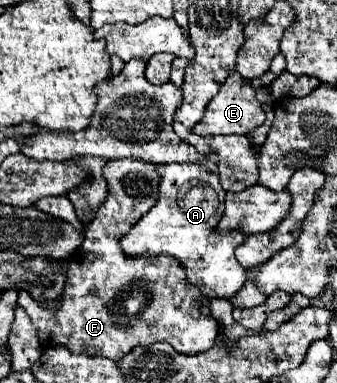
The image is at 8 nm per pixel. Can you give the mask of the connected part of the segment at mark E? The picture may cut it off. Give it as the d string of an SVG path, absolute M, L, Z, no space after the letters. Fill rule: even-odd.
M232 73L220 87L218 95L208 103L202 121L194 127L194 133L198 135L248 135L252 129L262 125L264 119L266 119L266 113L262 111L262 105L254 97L254 89L250 81L242 79L238 73Z

